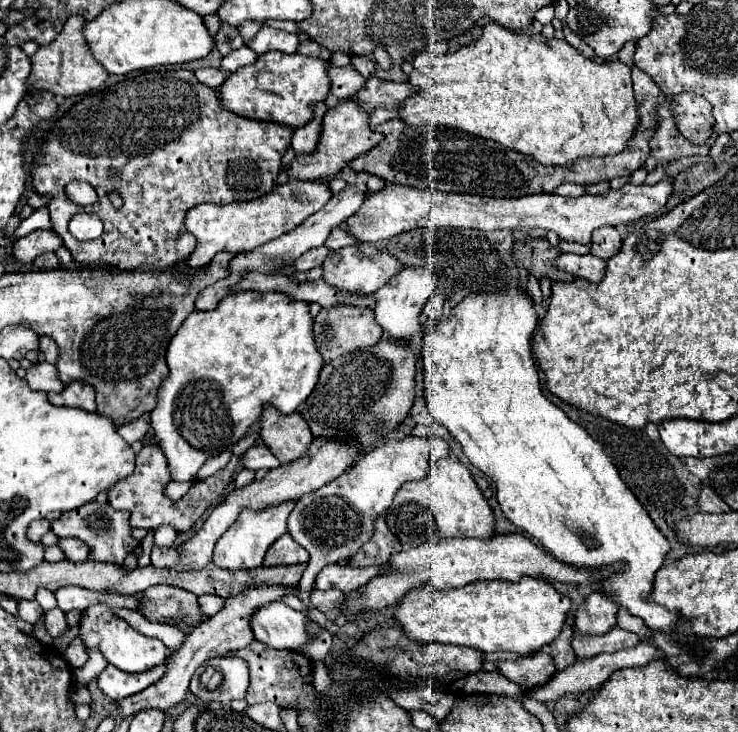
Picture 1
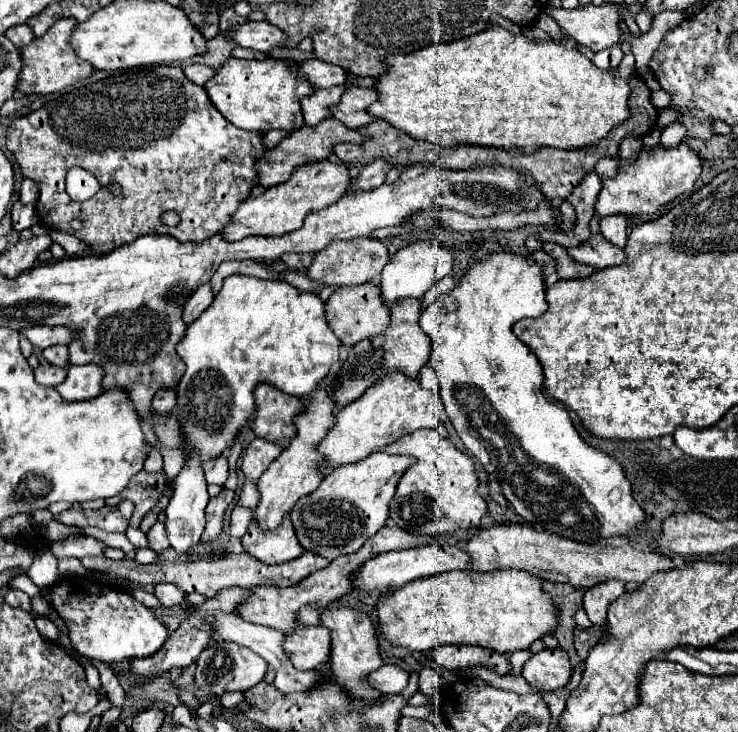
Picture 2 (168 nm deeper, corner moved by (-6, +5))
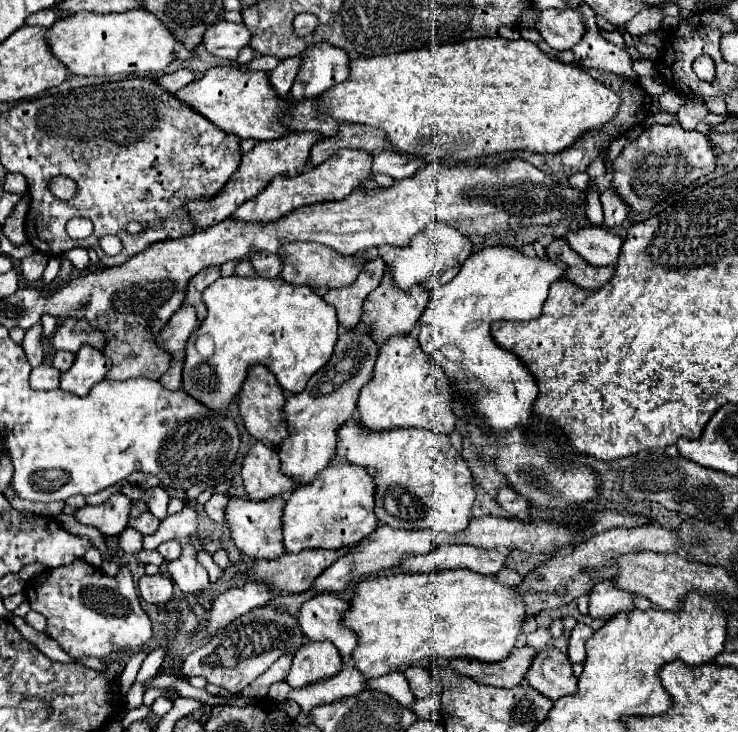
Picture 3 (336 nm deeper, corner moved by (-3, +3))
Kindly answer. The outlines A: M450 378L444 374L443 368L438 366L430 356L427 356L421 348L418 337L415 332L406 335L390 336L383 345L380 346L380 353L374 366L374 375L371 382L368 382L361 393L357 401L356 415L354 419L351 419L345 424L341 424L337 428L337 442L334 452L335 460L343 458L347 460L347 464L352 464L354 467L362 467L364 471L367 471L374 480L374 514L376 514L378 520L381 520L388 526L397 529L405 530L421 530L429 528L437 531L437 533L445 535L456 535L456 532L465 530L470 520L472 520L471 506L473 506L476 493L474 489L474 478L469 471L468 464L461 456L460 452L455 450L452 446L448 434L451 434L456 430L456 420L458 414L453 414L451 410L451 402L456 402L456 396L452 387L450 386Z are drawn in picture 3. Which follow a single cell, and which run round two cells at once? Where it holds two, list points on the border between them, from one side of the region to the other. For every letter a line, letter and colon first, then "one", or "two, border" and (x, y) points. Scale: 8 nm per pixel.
A: two, border (355, 418), (362, 424), (374, 429), (413, 426), (446, 435)

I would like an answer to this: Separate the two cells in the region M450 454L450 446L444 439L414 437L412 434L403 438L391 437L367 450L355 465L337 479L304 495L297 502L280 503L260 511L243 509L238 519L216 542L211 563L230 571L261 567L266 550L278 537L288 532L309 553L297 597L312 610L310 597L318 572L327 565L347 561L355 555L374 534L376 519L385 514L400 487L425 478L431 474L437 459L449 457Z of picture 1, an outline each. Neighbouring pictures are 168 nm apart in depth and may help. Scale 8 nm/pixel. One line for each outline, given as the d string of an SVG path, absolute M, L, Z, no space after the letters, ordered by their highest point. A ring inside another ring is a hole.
M414 437L389 438L367 450L334 481L311 491L296 502L287 520L287 532L309 553L307 569L299 583L298 598L313 609L310 597L318 572L327 565L349 560L374 534L375 521L383 516L404 483L418 481L431 474L437 459L449 457L450 446L444 439Z
M291 501L280 503L279 506L270 506L268 509L260 511L254 511L251 508L243 509L238 519L216 542L211 563L230 571L261 567L266 550L278 537L287 533L287 520L295 505L296 502Z

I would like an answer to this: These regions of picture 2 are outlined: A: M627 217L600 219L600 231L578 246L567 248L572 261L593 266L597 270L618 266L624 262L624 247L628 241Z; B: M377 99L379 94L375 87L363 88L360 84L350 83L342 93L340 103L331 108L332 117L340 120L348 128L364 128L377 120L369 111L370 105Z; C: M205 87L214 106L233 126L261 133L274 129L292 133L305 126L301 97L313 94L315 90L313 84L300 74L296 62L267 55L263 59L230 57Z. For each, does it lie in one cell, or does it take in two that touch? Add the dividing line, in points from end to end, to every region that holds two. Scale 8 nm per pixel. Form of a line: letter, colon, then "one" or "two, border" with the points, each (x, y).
A: two, border (598, 233), (611, 242), (623, 249)
B: one
C: one

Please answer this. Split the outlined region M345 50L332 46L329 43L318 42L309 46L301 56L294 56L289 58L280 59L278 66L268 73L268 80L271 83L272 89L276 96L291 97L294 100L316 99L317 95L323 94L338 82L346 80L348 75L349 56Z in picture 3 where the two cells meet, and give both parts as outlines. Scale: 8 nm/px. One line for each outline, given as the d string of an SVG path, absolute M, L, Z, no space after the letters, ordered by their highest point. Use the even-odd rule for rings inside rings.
M318 42L302 52L290 97L294 100L316 99L338 82L346 80L349 56L345 50Z
M300 56L280 59L278 66L268 73L268 80L276 96L289 97L293 81L296 78L299 66L301 66Z

